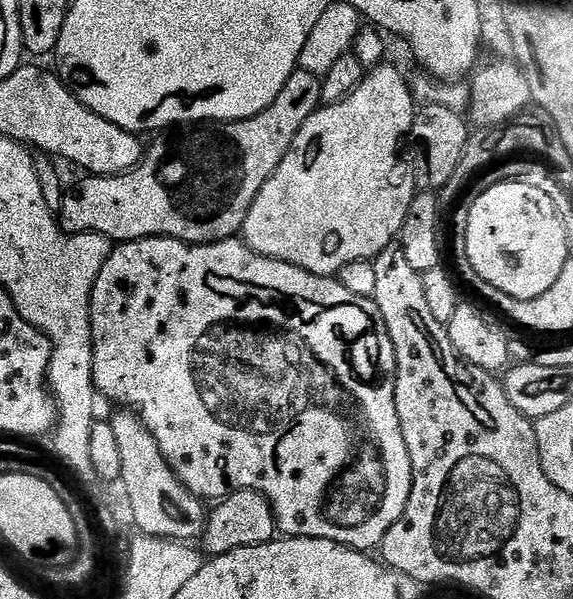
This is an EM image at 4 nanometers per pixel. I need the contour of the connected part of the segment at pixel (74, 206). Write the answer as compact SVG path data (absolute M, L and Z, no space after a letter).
M297 68L293 72L293 76L289 76L285 88L281 88L281 96L277 96L277 100L273 100L273 104L269 104L269 108L265 108L265 112L261 112L252 118L237 120L236 122L205 122L202 124L184 125L182 128L171 132L176 132L176 134L168 133L166 136L156 137L159 139L152 146L148 145L146 147L143 161L132 170L128 170L126 174L84 177L84 182L77 183L72 190L70 187L63 195L61 225L64 231L68 234L99 234L115 244L136 242L142 238L176 238L179 242L190 242L192 244L225 242L234 239L242 231L245 220L249 216L249 208L253 206L253 200L257 200L261 188L269 180L269 176L273 176L273 172L281 164L281 160L285 160L285 156L289 152L289 148L293 144L297 132L301 132L305 120L309 120L309 116L313 116L313 112L319 109L323 102L323 97L321 96L322 87L323 83L320 75L310 74Z

